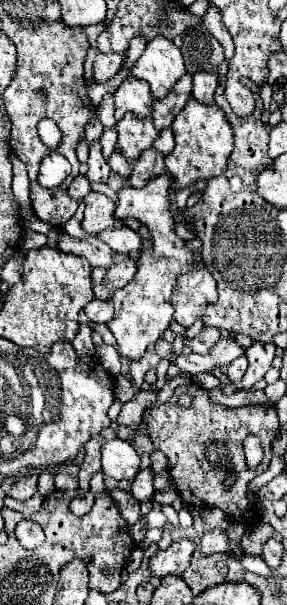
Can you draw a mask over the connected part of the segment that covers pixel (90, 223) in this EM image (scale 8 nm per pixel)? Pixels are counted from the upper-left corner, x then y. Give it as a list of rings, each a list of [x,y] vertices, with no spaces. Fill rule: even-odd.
[[[87,194],[85,198],[85,218],[81,222],[83,230],[87,230],[89,234],[99,234],[101,230],[113,230],[117,228],[117,220],[115,220],[115,202],[111,198],[107,198],[105,194]]]

